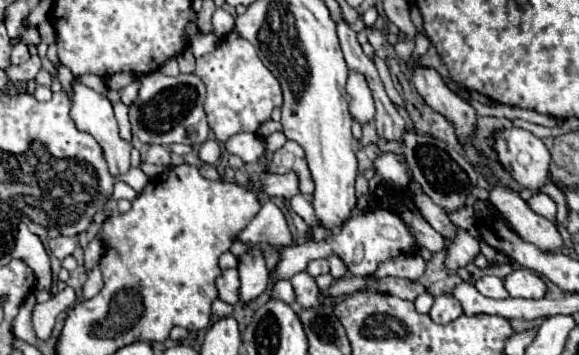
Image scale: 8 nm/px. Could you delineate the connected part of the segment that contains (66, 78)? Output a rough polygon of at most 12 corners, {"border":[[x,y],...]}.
{"border":[[56,65],[72,99],[70,117],[104,151],[112,175],[130,169],[132,143],[118,133],[112,105]]}

